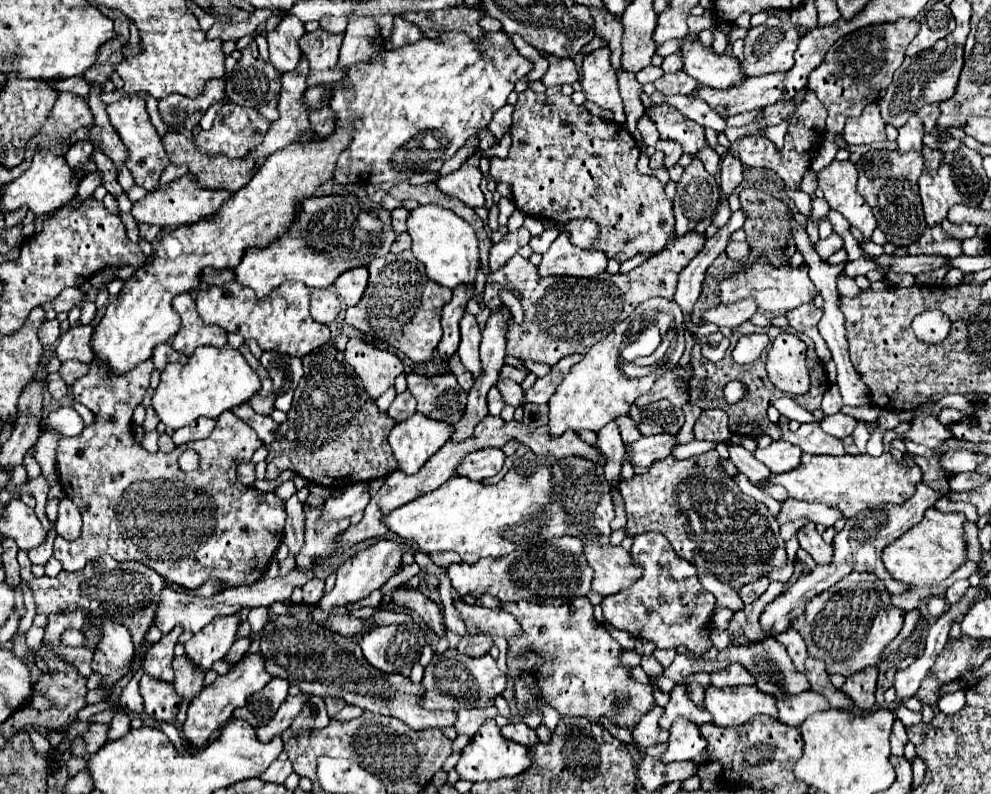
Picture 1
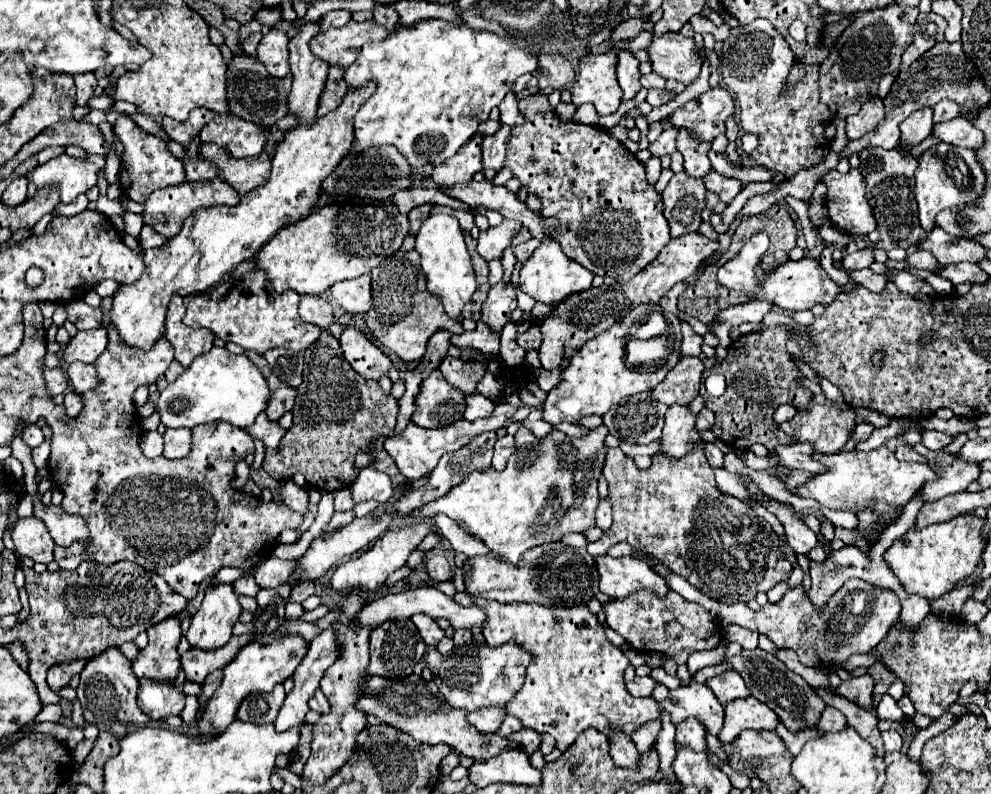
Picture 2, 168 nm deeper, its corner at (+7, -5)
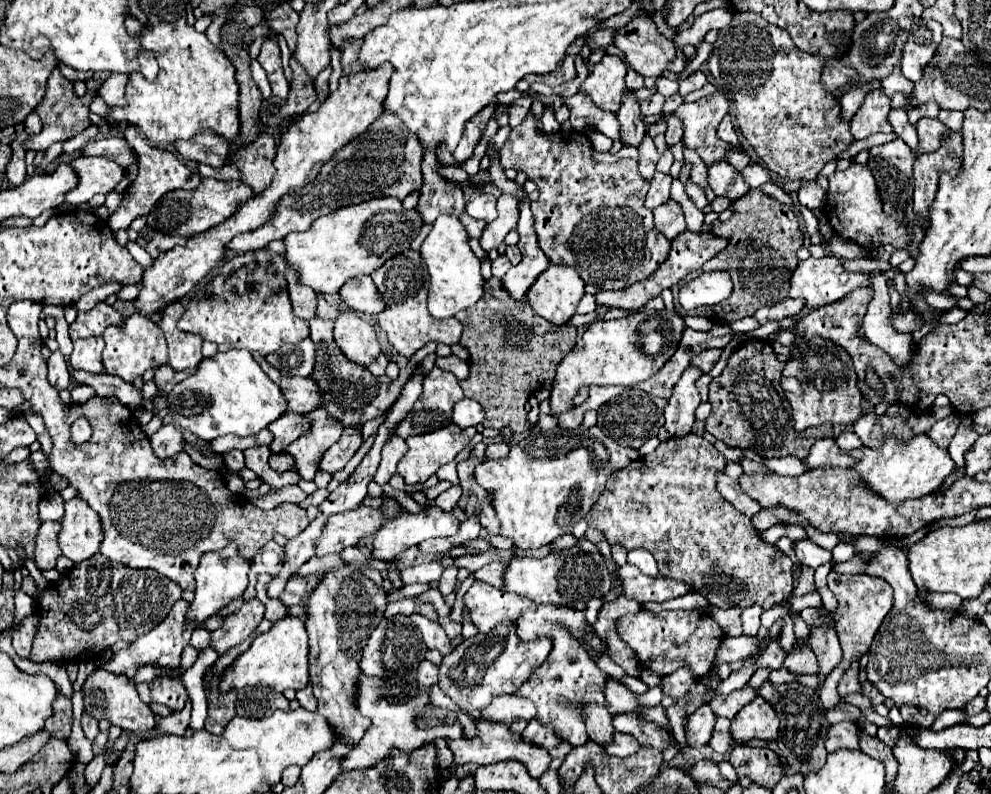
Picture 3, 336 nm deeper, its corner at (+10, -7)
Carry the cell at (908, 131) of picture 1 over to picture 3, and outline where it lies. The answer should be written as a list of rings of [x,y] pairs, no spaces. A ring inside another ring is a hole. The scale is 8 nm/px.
[[[925,102],[921,106],[915,106],[915,108],[909,108],[909,122],[915,124],[919,118],[935,118],[939,112],[939,106],[937,102]]]

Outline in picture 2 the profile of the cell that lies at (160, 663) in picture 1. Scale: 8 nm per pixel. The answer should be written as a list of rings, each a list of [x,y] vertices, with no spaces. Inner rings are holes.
[[[176,618],[164,620],[164,624],[148,628],[150,642],[132,662],[134,674],[138,678],[172,682],[180,670],[180,654],[176,652],[180,636],[180,620]]]

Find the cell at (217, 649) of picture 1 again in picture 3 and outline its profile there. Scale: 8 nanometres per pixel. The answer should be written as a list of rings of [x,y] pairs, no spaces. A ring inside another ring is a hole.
[[[229,542],[223,550],[219,552],[207,552],[201,556],[201,562],[199,562],[199,568],[195,570],[195,600],[193,604],[189,606],[189,612],[187,616],[191,620],[195,620],[197,624],[203,624],[207,616],[213,616],[217,614],[223,606],[227,606],[233,598],[241,596],[247,588],[247,576],[249,576],[249,566],[251,562],[245,560],[239,550],[237,550],[237,544],[235,542]]]

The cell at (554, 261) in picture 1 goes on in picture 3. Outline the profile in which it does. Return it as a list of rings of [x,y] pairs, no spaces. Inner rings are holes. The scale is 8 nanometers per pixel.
[[[551,264],[527,292],[531,308],[553,324],[567,324],[583,298],[585,282],[569,266]]]

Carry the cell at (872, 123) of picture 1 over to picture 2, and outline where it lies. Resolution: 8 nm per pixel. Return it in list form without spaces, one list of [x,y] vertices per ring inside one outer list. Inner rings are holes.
[[[872,98],[862,104],[856,116],[846,118],[848,140],[860,140],[862,136],[876,130],[876,124],[884,118],[884,104],[880,98]]]

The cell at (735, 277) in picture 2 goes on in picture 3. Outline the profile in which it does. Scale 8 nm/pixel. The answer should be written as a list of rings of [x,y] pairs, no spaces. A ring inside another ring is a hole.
[[[807,258],[799,262],[797,270],[791,276],[791,288],[789,288],[789,298],[805,298],[807,308],[821,308],[833,302],[839,302],[845,298],[849,292],[855,288],[871,288],[871,278],[865,272],[849,272],[843,268],[841,258]]]

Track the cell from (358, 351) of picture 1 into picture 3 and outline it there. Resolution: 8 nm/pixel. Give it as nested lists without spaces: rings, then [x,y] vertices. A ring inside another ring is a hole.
[[[351,310],[339,312],[333,336],[341,352],[361,366],[369,366],[381,352],[373,324]]]

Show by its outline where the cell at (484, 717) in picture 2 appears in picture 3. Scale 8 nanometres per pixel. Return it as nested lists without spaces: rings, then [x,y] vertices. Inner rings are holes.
[[[503,694],[497,696],[481,714],[493,722],[509,726],[515,718],[533,720],[537,716],[537,708],[527,698],[517,698],[517,694]]]

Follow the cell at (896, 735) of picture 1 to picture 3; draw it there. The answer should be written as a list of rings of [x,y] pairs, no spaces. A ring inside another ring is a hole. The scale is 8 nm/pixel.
[[[881,726],[881,728],[877,730],[879,740],[881,740],[881,742],[885,742],[887,746],[895,746],[895,742],[897,742],[899,734],[901,734],[901,732],[899,732],[897,728],[893,728],[893,726]]]

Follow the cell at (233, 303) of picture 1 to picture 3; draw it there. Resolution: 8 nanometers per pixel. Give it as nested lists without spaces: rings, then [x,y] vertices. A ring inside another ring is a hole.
[[[257,250],[225,260],[219,274],[191,296],[187,310],[179,320],[179,328],[183,332],[199,334],[203,340],[227,344],[231,348],[247,348],[261,356],[279,350],[285,342],[297,344],[301,338],[309,336],[307,322],[297,318],[291,308],[285,258],[271,250]]]

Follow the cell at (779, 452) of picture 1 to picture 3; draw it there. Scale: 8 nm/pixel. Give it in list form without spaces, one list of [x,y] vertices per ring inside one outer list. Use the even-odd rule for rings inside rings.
[[[823,438],[817,440],[805,460],[805,464],[809,468],[823,468],[823,466],[853,466],[857,462],[857,458],[849,456],[847,452],[843,452],[835,440],[831,438]]]

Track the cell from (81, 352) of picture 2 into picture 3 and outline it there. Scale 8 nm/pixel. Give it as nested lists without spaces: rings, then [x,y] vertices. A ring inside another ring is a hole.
[[[81,338],[73,342],[73,352],[69,358],[69,366],[73,370],[85,370],[91,374],[105,372],[101,362],[103,352],[103,338]]]

